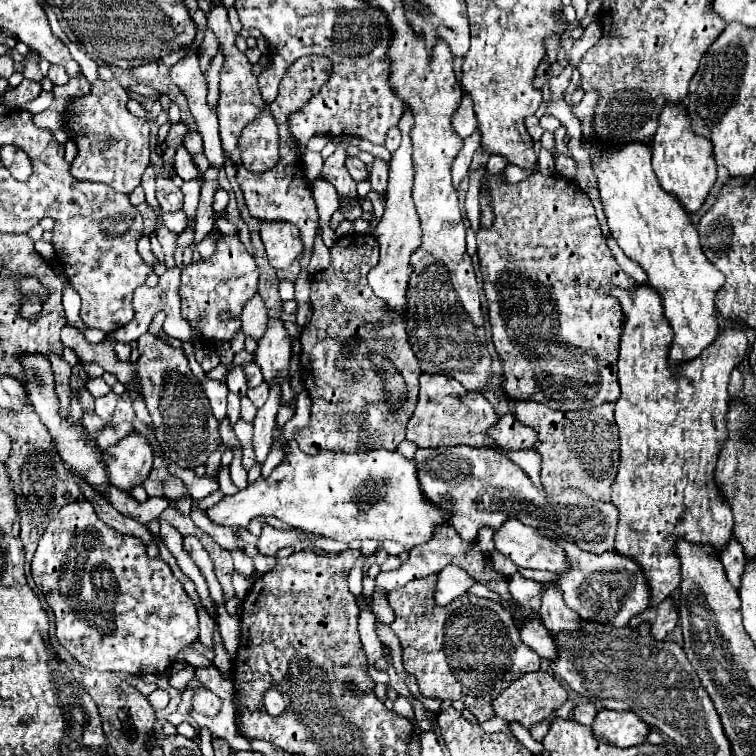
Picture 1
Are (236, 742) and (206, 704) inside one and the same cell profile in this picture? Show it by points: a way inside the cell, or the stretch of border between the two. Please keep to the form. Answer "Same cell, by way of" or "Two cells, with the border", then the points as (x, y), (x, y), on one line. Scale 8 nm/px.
Two cells, with the border (192, 709), (195, 712), (205, 715), (205, 717), (208, 716), (209, 718), (215, 718), (215, 716), (219, 715), (221, 711), (222, 699)

